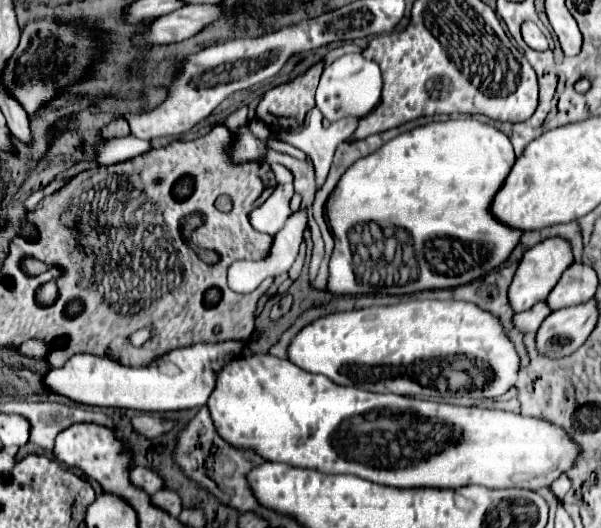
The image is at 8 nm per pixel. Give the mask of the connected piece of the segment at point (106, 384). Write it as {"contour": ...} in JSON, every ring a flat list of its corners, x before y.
{"contour":[[228,340,222,344,194,344,176,348,148,366,130,368,112,358,92,354,74,354,62,368,50,370,42,378,48,392,64,396,76,404,100,408,130,408,140,412,178,412,200,408,214,390,218,370,232,358,240,356,242,342]]}

